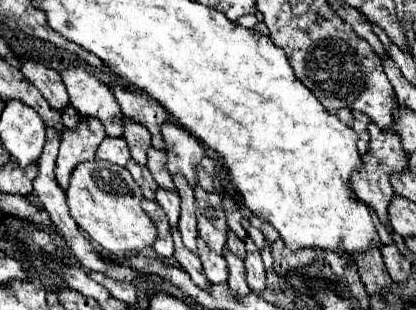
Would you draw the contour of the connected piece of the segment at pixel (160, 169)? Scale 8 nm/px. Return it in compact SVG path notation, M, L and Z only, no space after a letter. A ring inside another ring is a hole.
M150 148L150 150L148 150L148 164L146 164L146 166L148 166L148 170L152 172L152 176L154 176L154 180L158 182L160 188L168 188L168 190L174 188L172 176L170 176L170 172L168 172L168 168L166 168L166 156L164 156L162 150Z

